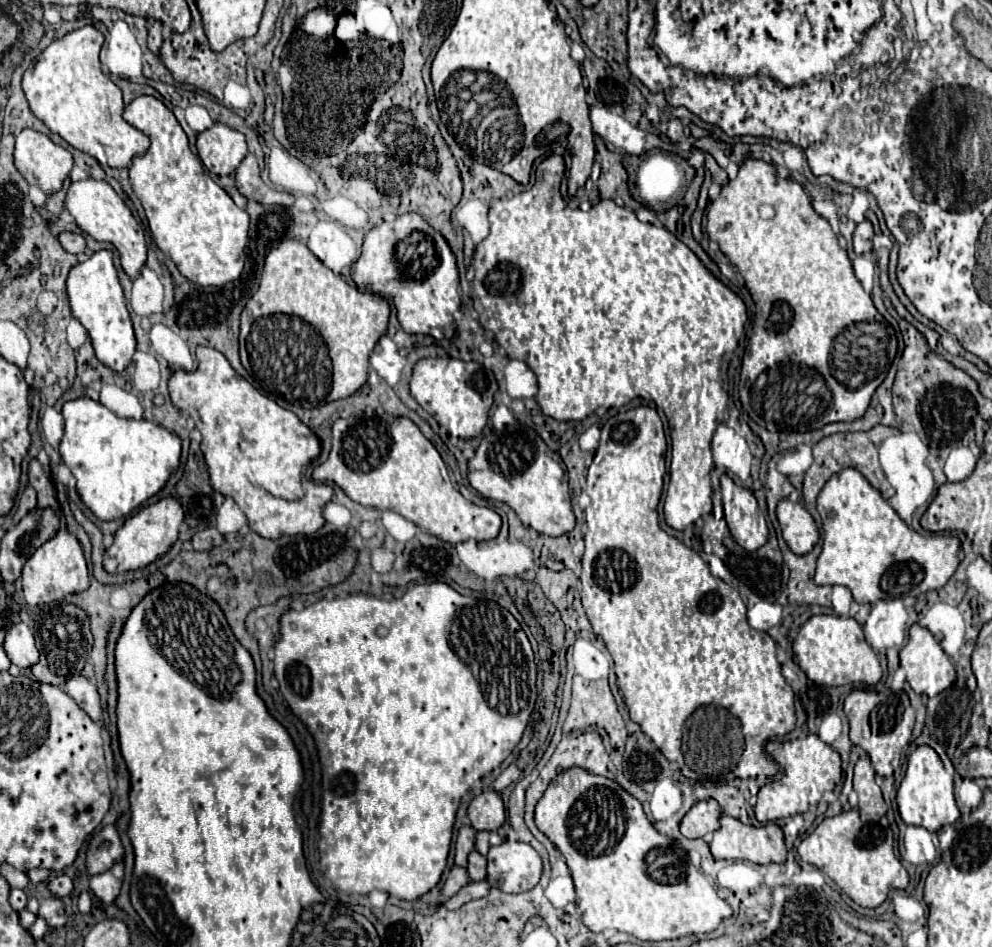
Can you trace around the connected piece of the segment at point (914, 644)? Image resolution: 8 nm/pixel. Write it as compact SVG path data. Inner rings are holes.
M911 625L909 629L909 641L901 649L901 667L907 671L907 681L913 687L915 693L935 697L937 693L945 691L956 681L956 671L951 657L941 649L939 641L933 637L933 633L921 625Z

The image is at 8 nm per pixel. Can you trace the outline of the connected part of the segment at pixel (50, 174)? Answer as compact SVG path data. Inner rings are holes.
M23 129L15 145L13 157L17 171L45 193L55 193L73 167L71 153L33 129Z

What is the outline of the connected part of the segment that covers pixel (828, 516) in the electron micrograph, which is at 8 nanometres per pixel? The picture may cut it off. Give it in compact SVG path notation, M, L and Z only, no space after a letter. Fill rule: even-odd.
M843 469L839 475L833 475L817 497L817 511L823 521L823 551L817 559L817 585L843 585L853 593L857 603L875 603L879 599L893 597L917 597L921 593L941 589L963 559L961 541L955 535L930 534L919 535L909 529L901 517L891 509L891 505L875 491L869 481L857 469Z

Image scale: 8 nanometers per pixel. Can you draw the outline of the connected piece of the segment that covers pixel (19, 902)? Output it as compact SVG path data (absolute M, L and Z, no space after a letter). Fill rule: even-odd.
M11 889L9 901L11 901L11 907L13 907L15 911L23 911L23 909L27 907L27 895L25 895L25 891L21 891L21 889Z

